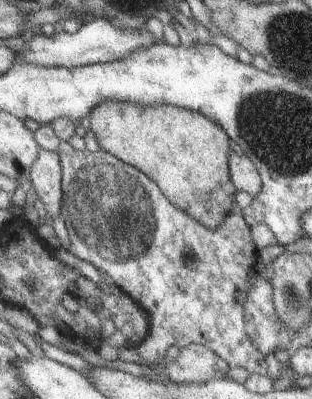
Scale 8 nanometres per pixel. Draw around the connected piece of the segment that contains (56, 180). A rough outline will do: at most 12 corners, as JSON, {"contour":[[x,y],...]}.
{"contour":[[39,149],[27,185],[45,216],[61,215],[60,166],[55,152]]}

